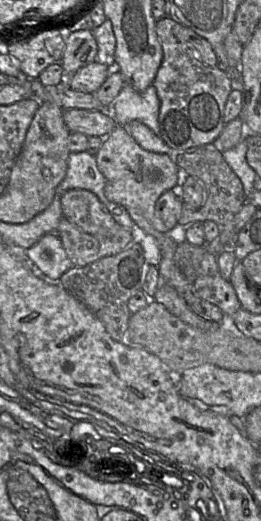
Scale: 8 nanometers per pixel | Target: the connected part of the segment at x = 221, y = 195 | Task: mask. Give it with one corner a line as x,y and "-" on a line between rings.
207,144
207,145
204,145
204,146
200,146
200,147
188,148
185,151
180,151
179,154
177,155
176,164
178,166
178,169
183,168
188,176
196,177
197,179
199,179
203,183
203,185
205,187
205,201
203,203
203,205
197,210
190,210
187,207
185,207
184,204
183,204
183,209
180,213
179,218
178,218
178,224
183,225
183,226
188,226
188,225
190,225
194,222
203,223
205,221
210,220
210,221
213,221
216,224
218,224
219,232
220,232
220,227
223,227
223,226
226,226
227,224
230,224
233,221
236,214
240,211
243,204
245,203
245,193
244,193
244,190
243,190
243,185
242,185
240,179
237,177
237,175
232,171
232,169
229,167
229,165
224,161
224,159
222,157
222,153
223,153
223,150
217,144

